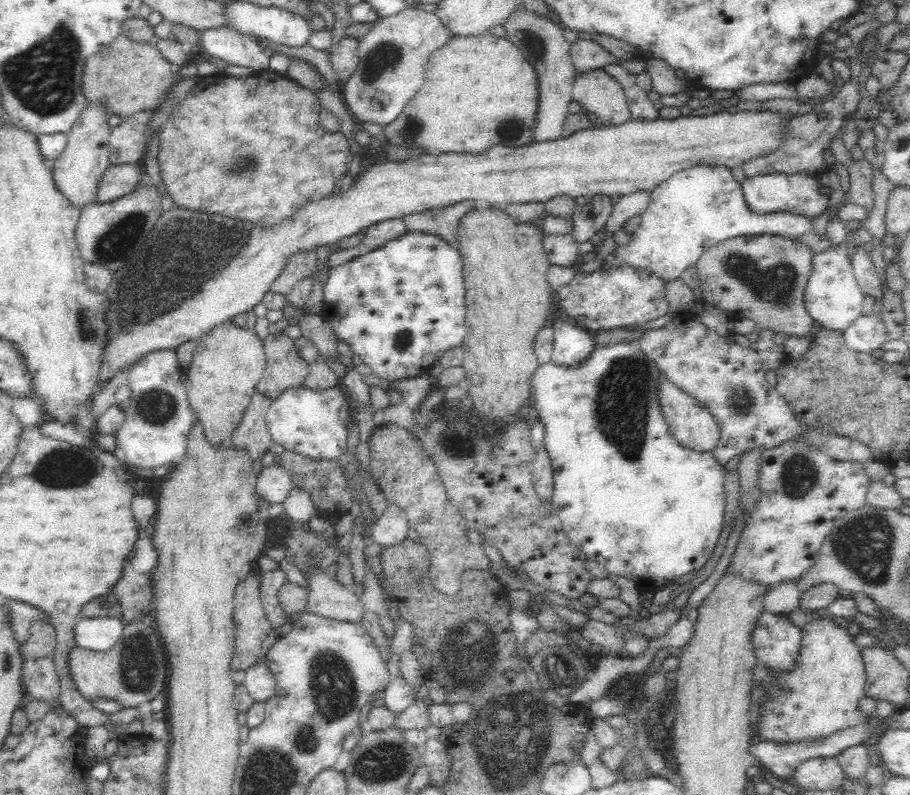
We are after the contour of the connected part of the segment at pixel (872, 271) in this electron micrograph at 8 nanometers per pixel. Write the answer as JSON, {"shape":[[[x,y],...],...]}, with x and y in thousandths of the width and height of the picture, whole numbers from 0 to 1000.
{"shape":[[[945,306],[940,309],[938,322],[935,325],[937,342],[949,370],[958,372],[968,382],[970,361],[967,360],[967,347],[963,342],[963,335],[958,331],[956,318]]]}

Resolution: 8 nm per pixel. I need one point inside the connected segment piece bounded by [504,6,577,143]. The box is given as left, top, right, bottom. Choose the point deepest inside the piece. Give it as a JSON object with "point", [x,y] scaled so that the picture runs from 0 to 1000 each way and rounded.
{"point":[595,52]}

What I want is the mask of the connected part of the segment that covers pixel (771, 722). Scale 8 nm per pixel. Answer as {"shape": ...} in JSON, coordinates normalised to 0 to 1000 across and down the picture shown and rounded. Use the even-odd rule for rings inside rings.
{"shape":[[[907,770],[898,771],[881,790],[881,803],[870,843],[849,843],[843,839],[848,858],[832,858],[840,869],[840,883],[833,888],[835,898],[829,909],[833,931],[838,933],[862,936],[897,935],[908,932],[923,918],[945,914],[948,909],[960,909],[965,901],[951,898],[945,893],[945,881],[951,878],[952,845],[945,825],[945,819],[930,795],[930,785],[914,777]]]}

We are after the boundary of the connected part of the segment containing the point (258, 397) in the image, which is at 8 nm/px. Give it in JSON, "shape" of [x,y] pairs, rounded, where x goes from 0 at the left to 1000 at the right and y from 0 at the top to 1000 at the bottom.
{"shape":[[[284,492],[279,493],[266,531],[259,536],[253,552],[255,562],[273,570],[277,581],[287,581],[288,576],[297,569],[300,553],[296,545],[292,523],[298,506]]]}

